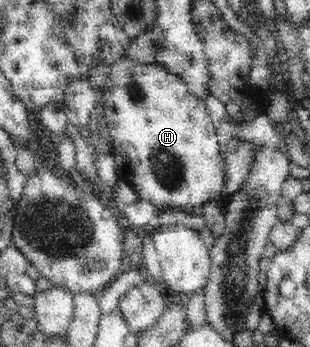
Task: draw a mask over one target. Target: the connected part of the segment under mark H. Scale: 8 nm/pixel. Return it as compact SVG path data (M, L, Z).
M123 54L121 58L113 60L109 64L108 84L104 92L105 117L108 124L110 136L113 137L111 154L117 162L117 171L121 175L121 181L131 185L139 199L147 200L157 210L171 211L171 208L177 208L177 211L189 211L189 208L202 208L208 201L217 201L221 199L224 193L224 168L225 164L222 156L220 156L219 142L214 119L207 113L206 106L203 101L193 95L189 90L186 82L182 81L179 75L173 74L163 64L157 62L139 62Z

